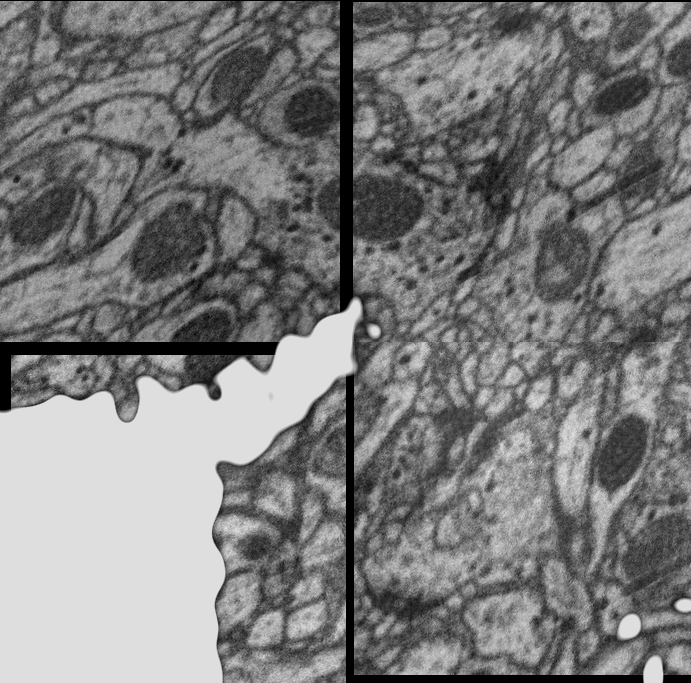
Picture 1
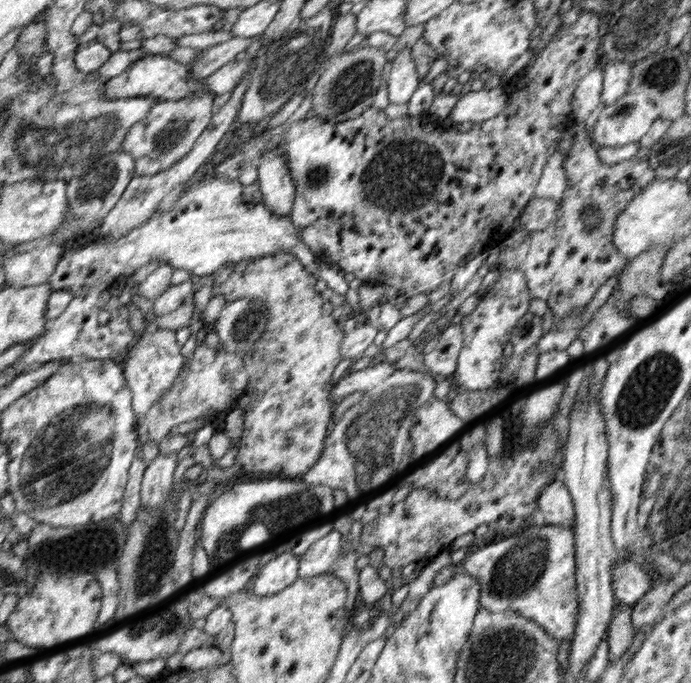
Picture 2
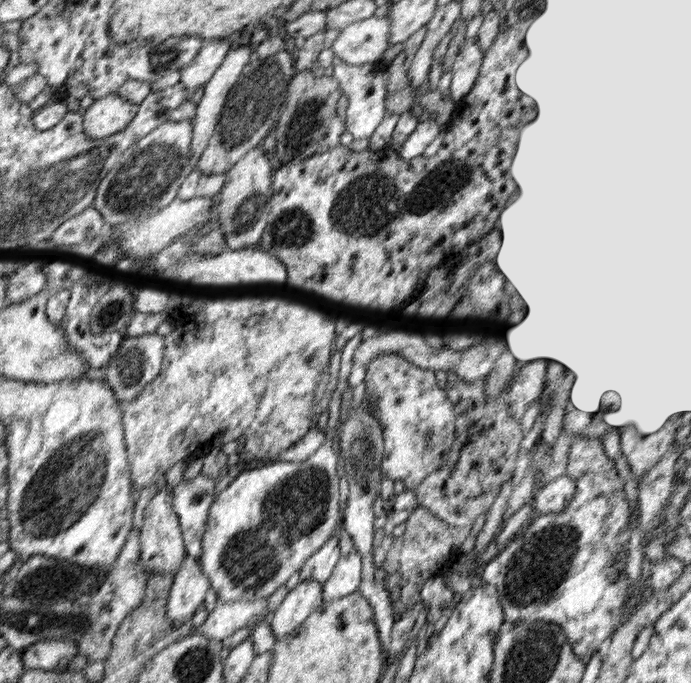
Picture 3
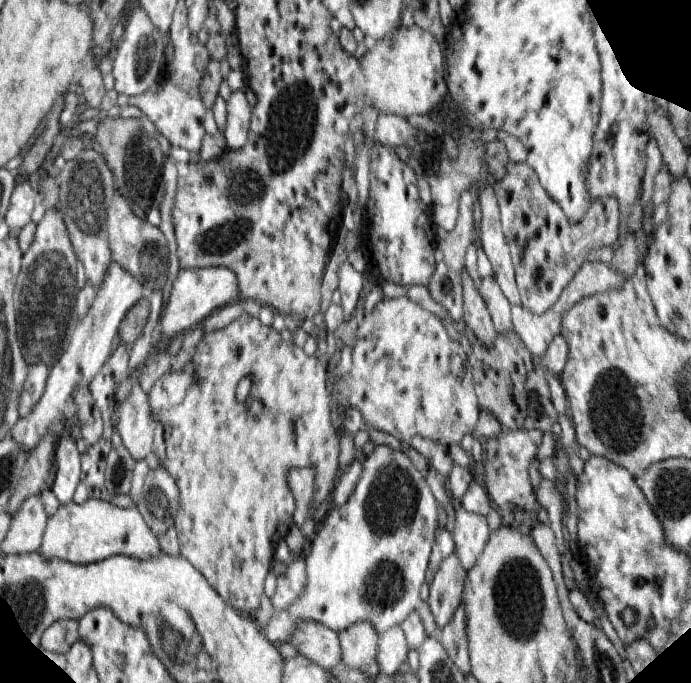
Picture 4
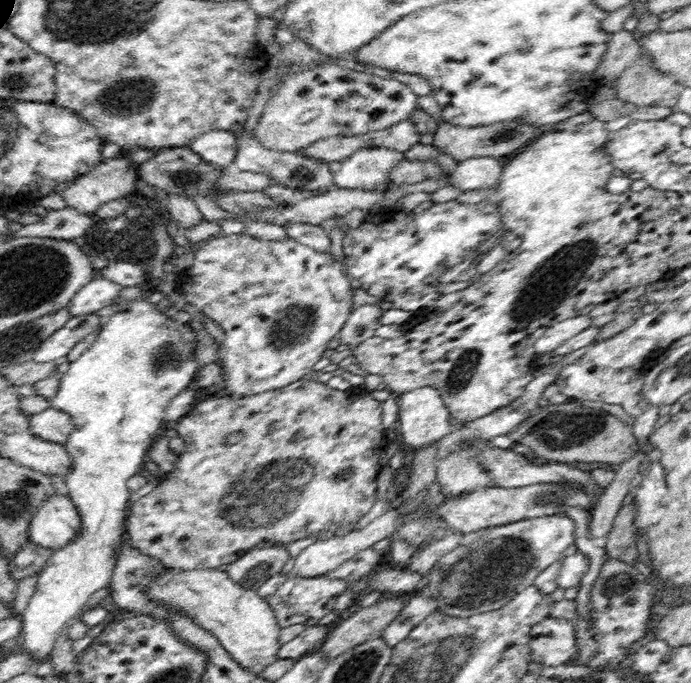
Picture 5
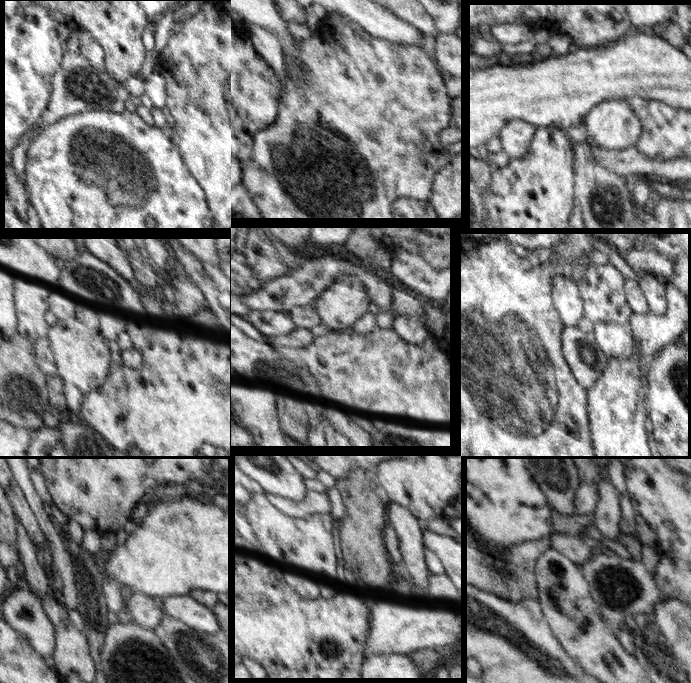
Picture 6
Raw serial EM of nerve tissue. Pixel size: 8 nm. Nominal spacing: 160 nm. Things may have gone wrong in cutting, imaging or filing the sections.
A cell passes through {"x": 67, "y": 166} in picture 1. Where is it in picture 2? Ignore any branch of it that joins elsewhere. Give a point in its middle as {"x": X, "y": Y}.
{"x": 166, "y": 135}

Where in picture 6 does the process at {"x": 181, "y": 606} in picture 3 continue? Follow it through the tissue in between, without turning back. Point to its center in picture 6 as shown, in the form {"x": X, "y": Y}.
{"x": 514, "y": 136}

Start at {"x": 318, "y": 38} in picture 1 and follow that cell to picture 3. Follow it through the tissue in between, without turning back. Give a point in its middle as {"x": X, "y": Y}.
{"x": 363, "y": 43}

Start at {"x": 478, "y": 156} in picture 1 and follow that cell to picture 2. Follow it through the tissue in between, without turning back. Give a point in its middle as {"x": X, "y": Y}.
{"x": 480, "y": 104}

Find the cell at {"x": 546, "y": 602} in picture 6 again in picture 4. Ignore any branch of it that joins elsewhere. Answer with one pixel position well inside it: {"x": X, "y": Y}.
{"x": 546, "y": 253}

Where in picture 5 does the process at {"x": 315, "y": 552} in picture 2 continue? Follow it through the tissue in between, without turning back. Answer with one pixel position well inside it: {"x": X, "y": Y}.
{"x": 100, "y": 292}

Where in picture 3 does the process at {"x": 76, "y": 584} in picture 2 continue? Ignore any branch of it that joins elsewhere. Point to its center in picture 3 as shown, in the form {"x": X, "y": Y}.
{"x": 56, "y": 655}

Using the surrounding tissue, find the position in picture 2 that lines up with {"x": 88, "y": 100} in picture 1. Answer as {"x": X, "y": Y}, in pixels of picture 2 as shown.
{"x": 133, "y": 69}

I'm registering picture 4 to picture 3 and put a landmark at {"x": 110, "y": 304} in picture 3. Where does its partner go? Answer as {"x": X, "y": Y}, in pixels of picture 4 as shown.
{"x": 114, "y": 469}

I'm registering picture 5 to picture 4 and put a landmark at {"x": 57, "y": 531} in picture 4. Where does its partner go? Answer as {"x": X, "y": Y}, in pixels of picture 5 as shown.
{"x": 267, "y": 676}

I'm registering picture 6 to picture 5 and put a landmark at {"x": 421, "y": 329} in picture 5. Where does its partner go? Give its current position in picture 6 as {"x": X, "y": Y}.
{"x": 82, "y": 25}

